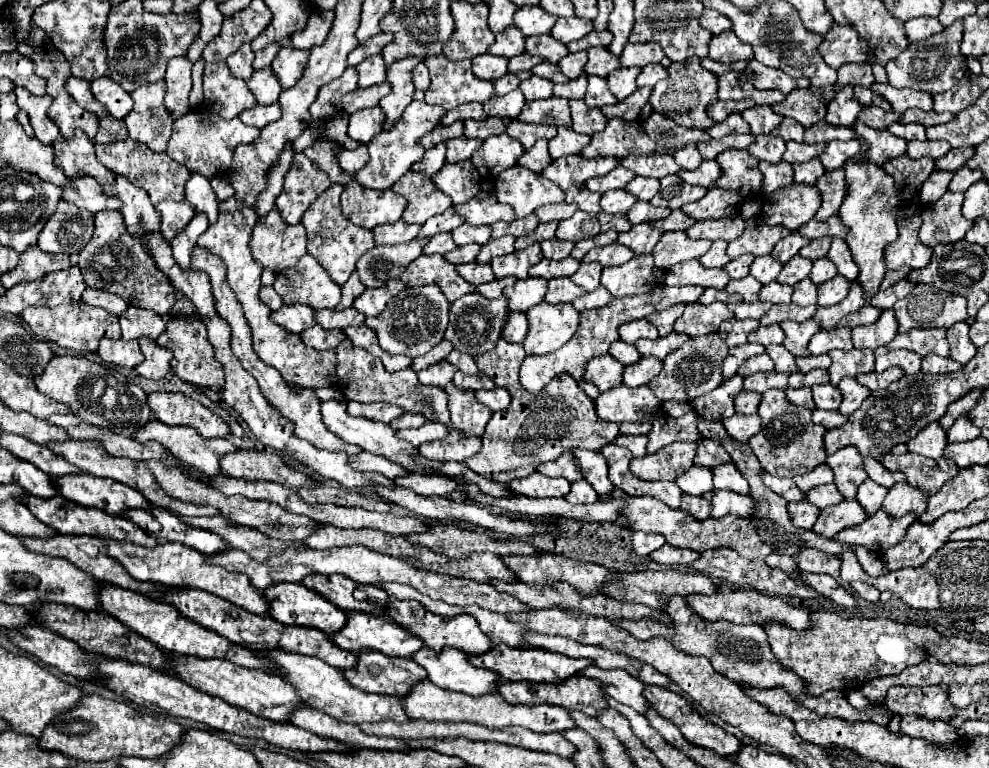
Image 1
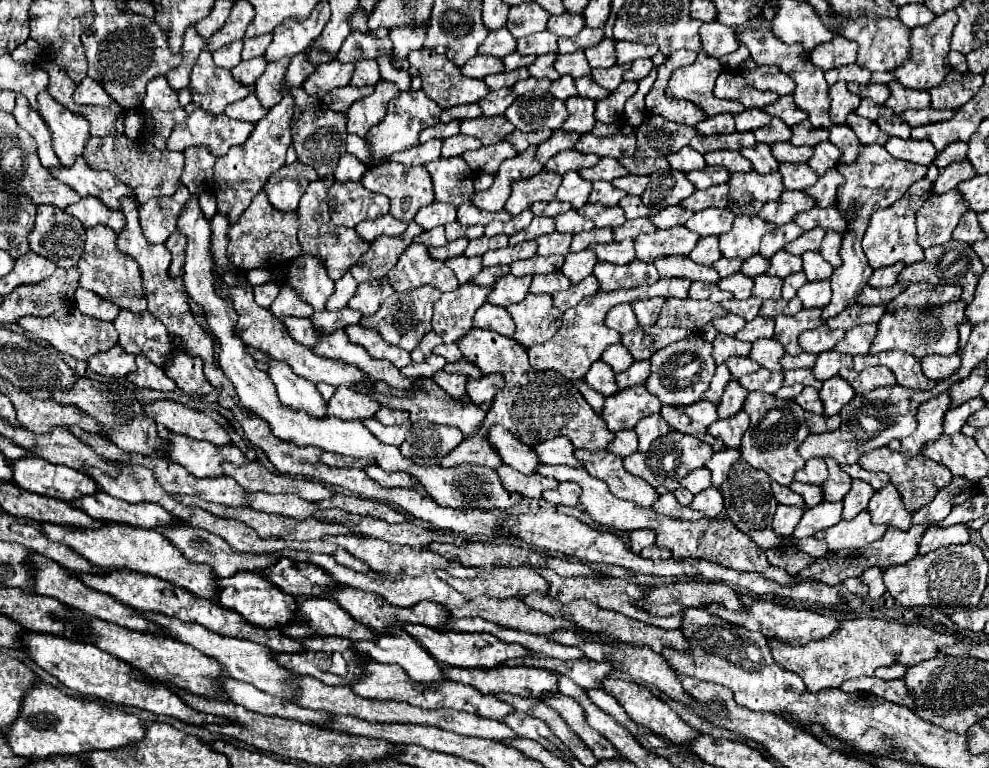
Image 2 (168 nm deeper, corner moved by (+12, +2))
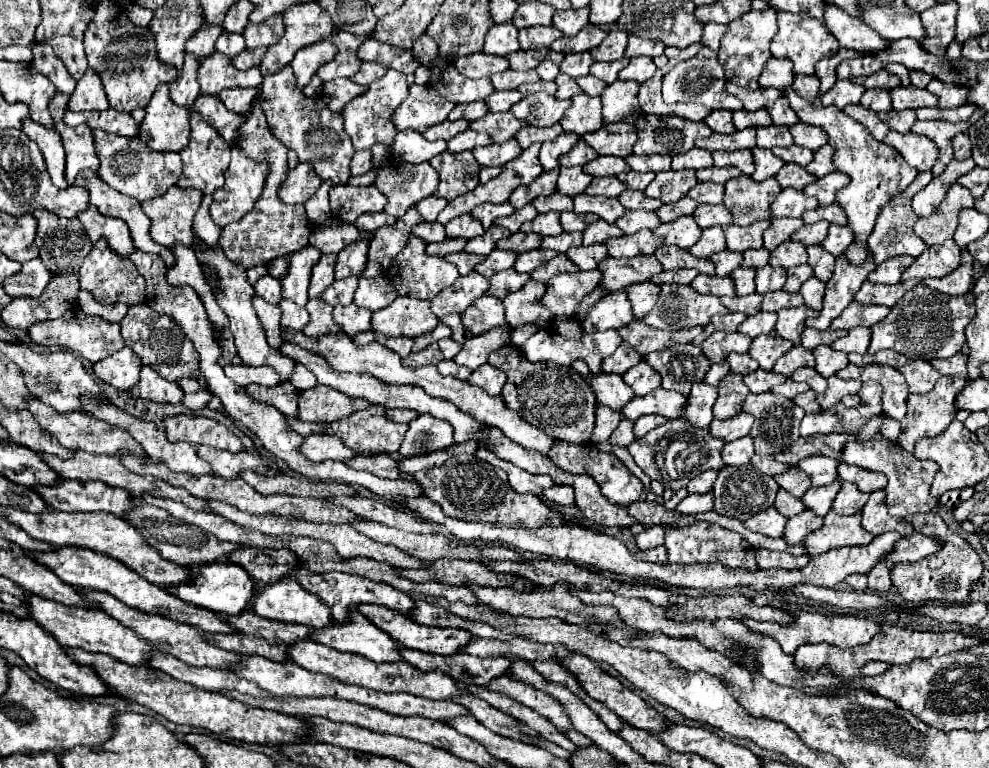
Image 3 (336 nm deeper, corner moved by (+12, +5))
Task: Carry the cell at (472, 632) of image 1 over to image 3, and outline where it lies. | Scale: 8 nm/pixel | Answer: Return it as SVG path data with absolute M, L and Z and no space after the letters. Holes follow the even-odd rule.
M296 568L296 572L294 572L294 578L298 580L298 584L304 590L320 596L320 600L324 600L324 604L328 604L328 608L332 610L332 618L336 622L344 622L354 604L380 604L380 606L386 606L396 612L408 612L414 608L414 600L410 596L406 596L404 592L400 592L388 584L382 584L382 582L372 582L368 578L360 578L360 576L344 574L344 572L328 572L328 574L320 574L320 578L322 578L320 584L310 584L308 576L310 576L310 572L306 568Z

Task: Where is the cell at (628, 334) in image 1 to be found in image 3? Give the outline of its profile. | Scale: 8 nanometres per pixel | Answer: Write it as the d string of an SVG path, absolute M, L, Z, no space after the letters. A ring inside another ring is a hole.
M616 290L616 292L606 294L604 300L600 300L600 304L592 306L588 316L584 316L584 320L582 320L582 330L588 332L588 326L594 332L610 330L610 328L618 330L632 320L634 320L634 314L632 314L632 306L628 302L626 292Z

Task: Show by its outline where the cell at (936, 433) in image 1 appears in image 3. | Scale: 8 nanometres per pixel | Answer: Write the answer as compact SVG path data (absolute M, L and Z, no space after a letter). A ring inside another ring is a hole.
M942 376L936 382L936 388L932 388L932 392L928 394L910 394L908 396L908 412L904 416L904 420L900 422L902 432L898 436L898 444L906 450L906 452L914 452L914 444L922 438L934 438L938 434L942 434L948 424L956 418L956 396L958 392L966 386L966 380L960 376Z

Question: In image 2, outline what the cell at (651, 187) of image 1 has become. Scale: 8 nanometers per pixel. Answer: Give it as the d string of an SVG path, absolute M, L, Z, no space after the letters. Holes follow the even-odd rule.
M626 175L626 177L620 177L620 179L614 179L612 181L614 187L626 191L628 195L642 195L646 185L648 185L648 177L636 177L636 175Z

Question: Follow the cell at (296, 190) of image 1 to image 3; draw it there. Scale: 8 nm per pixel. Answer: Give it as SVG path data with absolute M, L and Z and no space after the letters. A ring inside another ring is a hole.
M298 164L288 172L286 182L280 186L280 198L286 204L304 204L320 188L322 180L312 172L312 164Z

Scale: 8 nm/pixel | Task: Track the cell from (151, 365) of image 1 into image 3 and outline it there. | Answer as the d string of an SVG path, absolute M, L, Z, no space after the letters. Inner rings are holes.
M142 366L140 382L130 390L130 394L138 398L146 398L150 402L158 402L158 404L180 404L184 396L178 384L164 380L160 374L156 374L148 366Z

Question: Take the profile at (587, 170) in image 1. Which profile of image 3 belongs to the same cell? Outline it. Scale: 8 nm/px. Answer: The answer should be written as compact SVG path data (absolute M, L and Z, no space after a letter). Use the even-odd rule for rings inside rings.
M580 138L576 142L576 146L566 156L560 158L560 166L584 166L586 162L594 160L596 156L598 154L592 148L588 148L588 144L584 144L584 140Z

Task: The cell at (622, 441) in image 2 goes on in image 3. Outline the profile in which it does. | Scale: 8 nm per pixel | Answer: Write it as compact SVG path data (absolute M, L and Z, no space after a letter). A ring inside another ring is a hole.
M622 418L618 428L612 432L610 436L610 444L616 444L616 446L628 446L632 440L634 440L634 432L632 432L632 426L634 422L628 420L628 418Z

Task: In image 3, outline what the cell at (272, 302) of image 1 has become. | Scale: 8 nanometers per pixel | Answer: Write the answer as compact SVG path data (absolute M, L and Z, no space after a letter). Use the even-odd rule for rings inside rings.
M264 276L254 284L256 296L264 298L270 304L278 304L282 300L282 290L280 290L280 282L274 276Z

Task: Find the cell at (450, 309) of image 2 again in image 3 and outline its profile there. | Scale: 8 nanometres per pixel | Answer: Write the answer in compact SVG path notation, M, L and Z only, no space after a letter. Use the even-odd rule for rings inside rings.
M470 272L468 276L458 278L450 288L444 288L444 292L440 292L430 302L430 308L438 318L450 312L464 312L476 298L484 296L488 288L490 284L484 276L480 276L478 272Z

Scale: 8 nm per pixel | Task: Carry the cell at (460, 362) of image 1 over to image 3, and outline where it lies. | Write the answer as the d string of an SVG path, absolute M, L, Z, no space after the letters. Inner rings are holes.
M440 340L438 346L440 346L444 358L448 358L448 360L452 360L452 358L460 352L460 348L462 348L462 344L458 344L458 342L454 342L454 340Z

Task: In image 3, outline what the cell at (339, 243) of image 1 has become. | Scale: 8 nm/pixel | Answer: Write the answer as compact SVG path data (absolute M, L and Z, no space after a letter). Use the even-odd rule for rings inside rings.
M358 240L350 246L346 246L340 254L338 254L338 262L336 262L336 278L350 278L356 276L360 278L364 268L366 268L366 260L368 260L368 240Z

